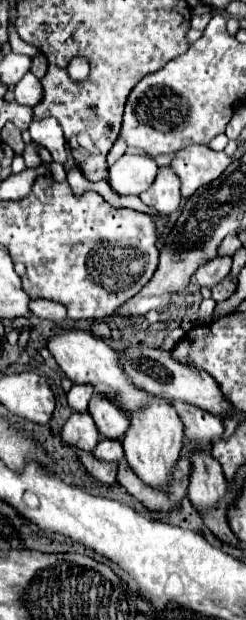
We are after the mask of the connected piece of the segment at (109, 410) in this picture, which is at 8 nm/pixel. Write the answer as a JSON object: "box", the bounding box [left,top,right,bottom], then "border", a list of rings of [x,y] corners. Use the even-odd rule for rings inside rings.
{"box":[89,397,129,439],"border":[[[93,397],[89,401],[89,413],[95,419],[95,425],[103,437],[121,439],[129,427],[129,419],[113,401],[105,401],[105,397]]]}

